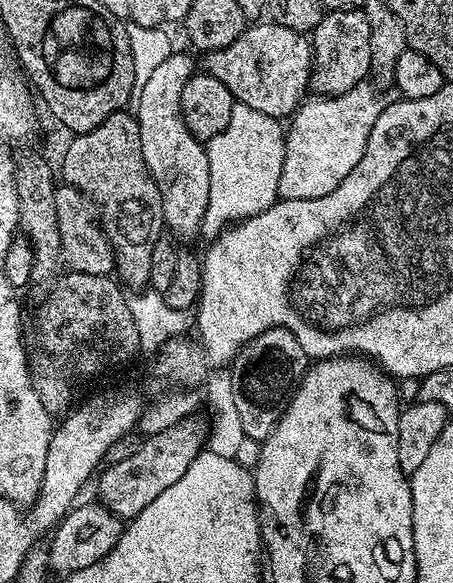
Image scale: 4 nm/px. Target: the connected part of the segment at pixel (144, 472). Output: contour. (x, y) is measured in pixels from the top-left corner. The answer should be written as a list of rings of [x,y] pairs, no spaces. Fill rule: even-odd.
[[[188,415],[156,435],[145,436],[134,455],[107,466],[99,474],[99,500],[108,506],[110,512],[121,519],[137,517],[143,509],[150,507],[150,503],[154,503],[154,499],[158,499],[158,495],[162,495],[162,491],[166,491],[166,487],[174,487],[174,483],[186,475],[190,463],[194,463],[206,445],[205,422],[195,421],[193,417]]]

